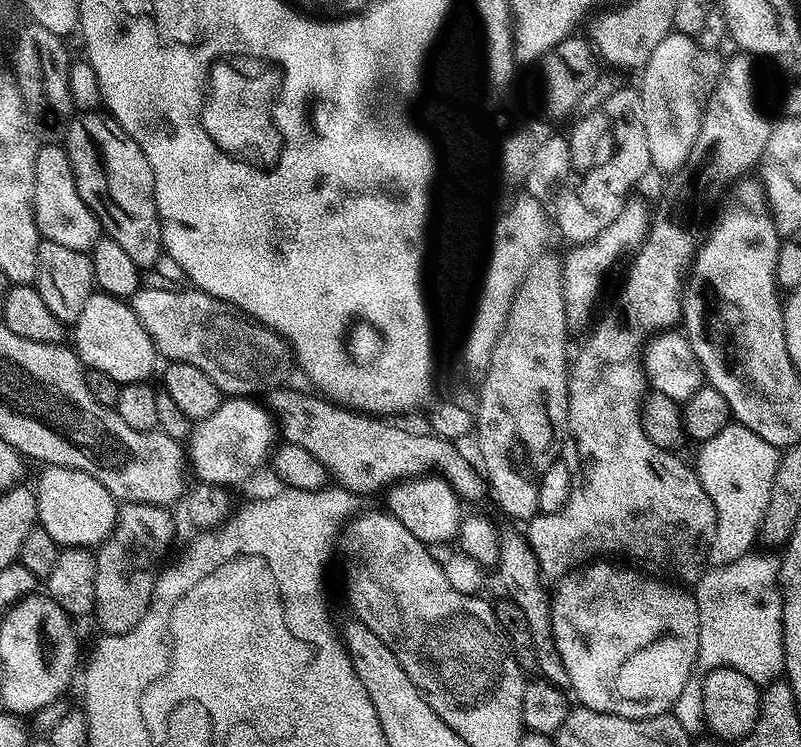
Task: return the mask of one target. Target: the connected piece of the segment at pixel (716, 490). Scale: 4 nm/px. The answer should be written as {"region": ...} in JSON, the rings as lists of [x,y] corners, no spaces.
{"region":[[[729,422],[718,430],[713,437],[699,445],[700,453],[694,459],[696,477],[702,482],[706,494],[710,494],[710,502],[714,502],[716,511],[716,533],[708,551],[708,564],[713,568],[734,562],[753,551],[755,540],[760,536],[762,518],[766,514],[766,502],[770,502],[770,486],[774,486],[774,470],[778,470],[781,449],[758,438],[754,431],[746,426]]]}

